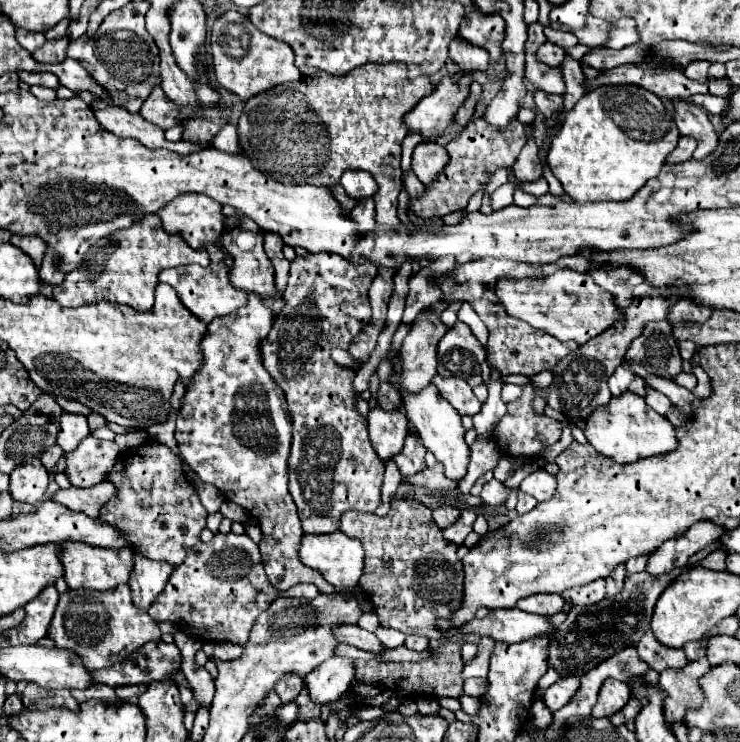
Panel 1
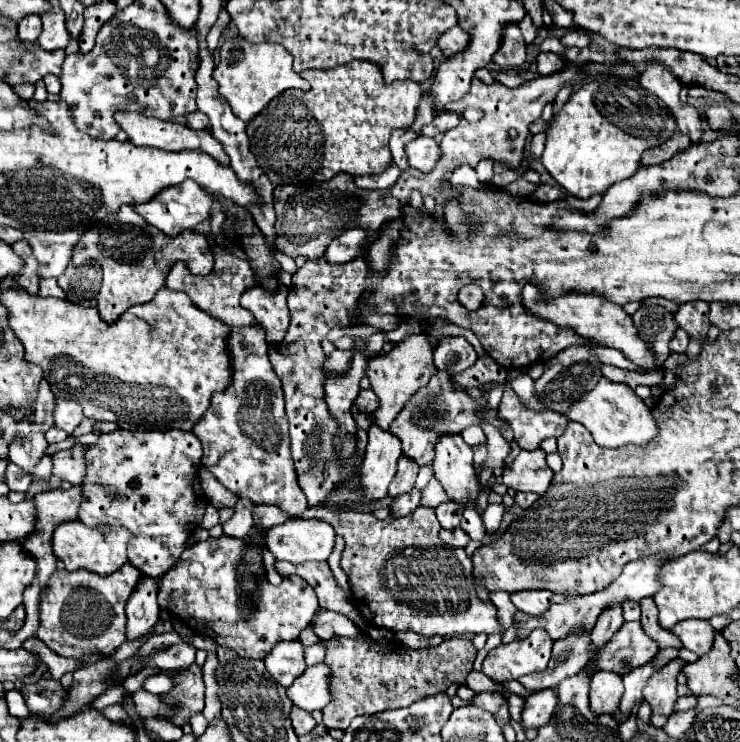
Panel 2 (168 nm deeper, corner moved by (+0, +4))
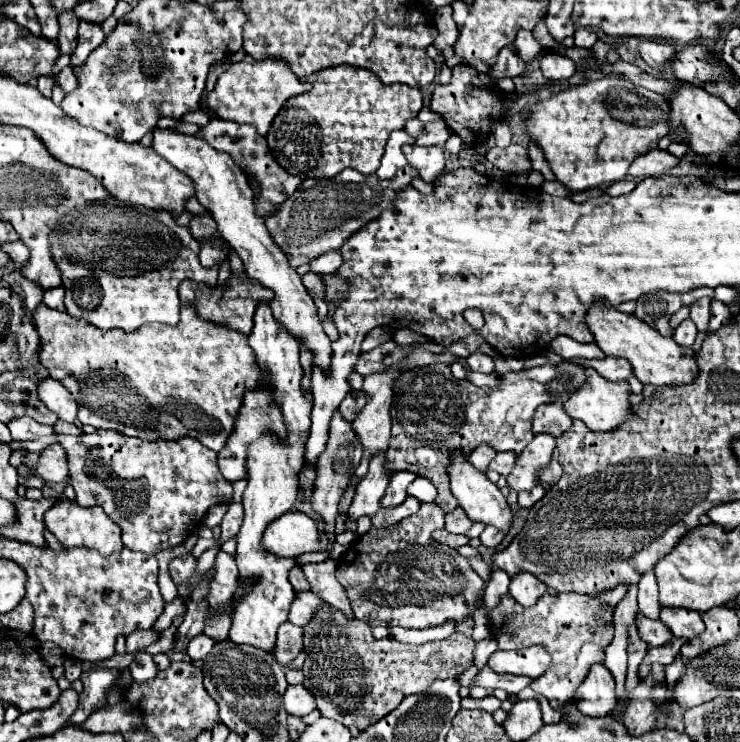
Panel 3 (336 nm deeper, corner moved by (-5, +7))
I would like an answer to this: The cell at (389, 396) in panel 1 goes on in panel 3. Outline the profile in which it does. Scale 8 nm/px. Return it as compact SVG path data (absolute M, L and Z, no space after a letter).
M351 391L351 393L347 393L347 397L343 399L343 403L339 405L339 413L343 415L345 421L353 421L355 415L363 409L363 403L365 403L363 391Z

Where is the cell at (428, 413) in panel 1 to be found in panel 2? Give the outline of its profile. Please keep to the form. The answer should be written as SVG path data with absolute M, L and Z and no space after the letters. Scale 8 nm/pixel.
M442 434L434 450L434 476L438 478L446 494L460 504L466 504L470 498L476 500L480 484L474 478L472 448L462 440L462 436Z

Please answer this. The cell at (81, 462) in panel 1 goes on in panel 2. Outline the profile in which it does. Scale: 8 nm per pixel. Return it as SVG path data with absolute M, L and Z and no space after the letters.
M74 444L68 450L52 454L54 460L52 474L62 480L68 480L72 486L80 484L86 478L86 448L88 444Z

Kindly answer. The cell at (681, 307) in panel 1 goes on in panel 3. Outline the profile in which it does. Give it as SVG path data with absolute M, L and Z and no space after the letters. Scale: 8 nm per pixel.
M703 297L703 299L699 299L691 305L691 319L693 319L693 323L697 325L699 331L707 331L709 317L711 317L711 311L709 311L711 305L709 303L711 303L711 299Z

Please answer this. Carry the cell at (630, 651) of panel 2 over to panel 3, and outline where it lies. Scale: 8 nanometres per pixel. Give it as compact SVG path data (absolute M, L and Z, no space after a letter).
M637 615L637 621L639 621L639 635L641 635L641 639L645 639L649 643L649 647L657 647L657 645L671 641L673 635L671 635L669 627L663 627L663 623L659 619L651 621L645 615Z

